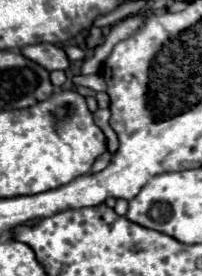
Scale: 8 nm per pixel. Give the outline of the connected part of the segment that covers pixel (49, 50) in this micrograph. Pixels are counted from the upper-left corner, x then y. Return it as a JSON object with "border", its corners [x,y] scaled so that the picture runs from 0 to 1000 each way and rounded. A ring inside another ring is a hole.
{"border":[[[168,159],[168,167],[119,167],[109,196],[178,225],[188,239],[218,239],[218,254],[257,261],[257,254],[327,254],[337,246],[337,210],[317,196],[307,174],[267,167],[267,159]]]}

